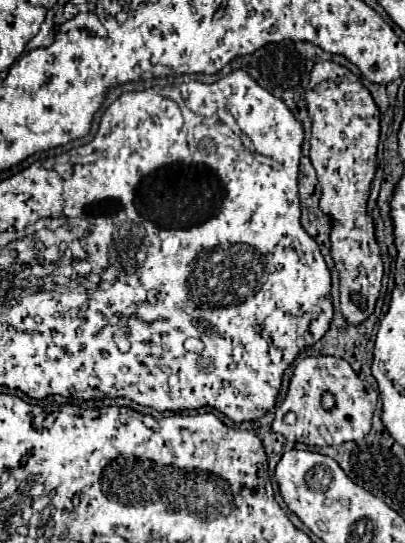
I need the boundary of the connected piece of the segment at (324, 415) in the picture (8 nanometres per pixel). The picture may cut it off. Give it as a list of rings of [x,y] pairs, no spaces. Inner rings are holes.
[[[308,356],[294,368],[288,394],[280,406],[280,426],[294,426],[296,440],[312,440],[312,446],[334,446],[350,440],[362,440],[370,432],[376,400],[378,392],[370,384],[362,382],[346,360],[336,356]],[[324,392],[330,392],[336,398],[336,406],[330,410],[324,410],[322,406]],[[288,412],[296,414],[294,424],[284,422]]]

